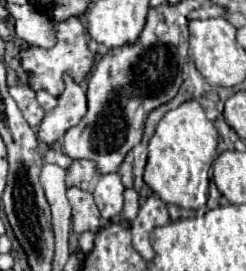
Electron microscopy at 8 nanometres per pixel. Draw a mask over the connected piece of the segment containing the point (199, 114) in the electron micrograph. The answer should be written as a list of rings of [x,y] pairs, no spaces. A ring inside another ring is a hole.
[[[185,101],[177,109],[167,111],[149,141],[149,157],[145,165],[145,183],[165,201],[185,209],[203,209],[207,203],[209,169],[217,157],[219,133],[207,119],[197,101]]]

